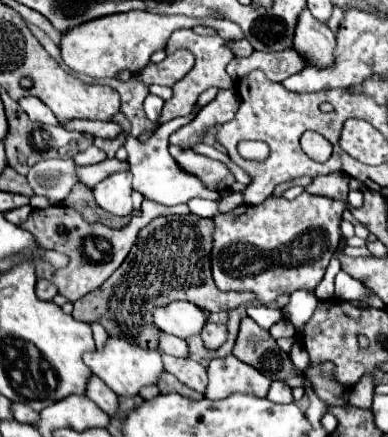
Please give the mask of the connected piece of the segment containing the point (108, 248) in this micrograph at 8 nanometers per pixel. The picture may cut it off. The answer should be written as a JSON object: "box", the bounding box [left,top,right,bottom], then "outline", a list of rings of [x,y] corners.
{"box":[21,199,189,303],"outline":[[[145,199],[141,209],[133,215],[133,221],[125,229],[115,231],[101,223],[91,225],[91,223],[83,221],[83,217],[69,207],[47,207],[47,209],[33,209],[29,219],[25,223],[21,223],[21,229],[29,231],[37,239],[37,247],[59,251],[69,257],[69,265],[63,267],[61,271],[53,271],[53,267],[49,267],[49,263],[39,259],[37,261],[37,277],[53,281],[57,285],[59,293],[65,295],[73,303],[73,301],[81,299],[85,293],[101,287],[105,283],[105,279],[109,279],[109,275],[113,275],[113,271],[123,263],[129,249],[133,247],[139,229],[149,225],[159,215],[175,215],[175,213],[185,215],[185,213],[189,213],[189,207],[187,205],[165,207],[161,203]]]}

